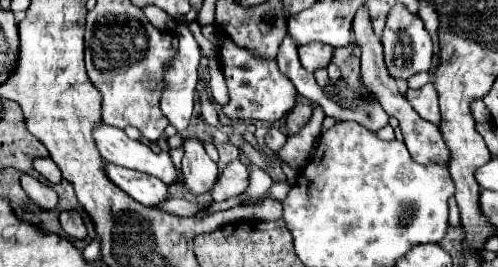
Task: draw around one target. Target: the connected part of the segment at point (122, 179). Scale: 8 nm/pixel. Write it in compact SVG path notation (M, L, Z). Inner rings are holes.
M105 162L107 178L119 186L125 194L145 206L157 206L167 198L167 184L155 180L155 176L147 176L145 172L135 172L131 168L119 168L117 164Z

